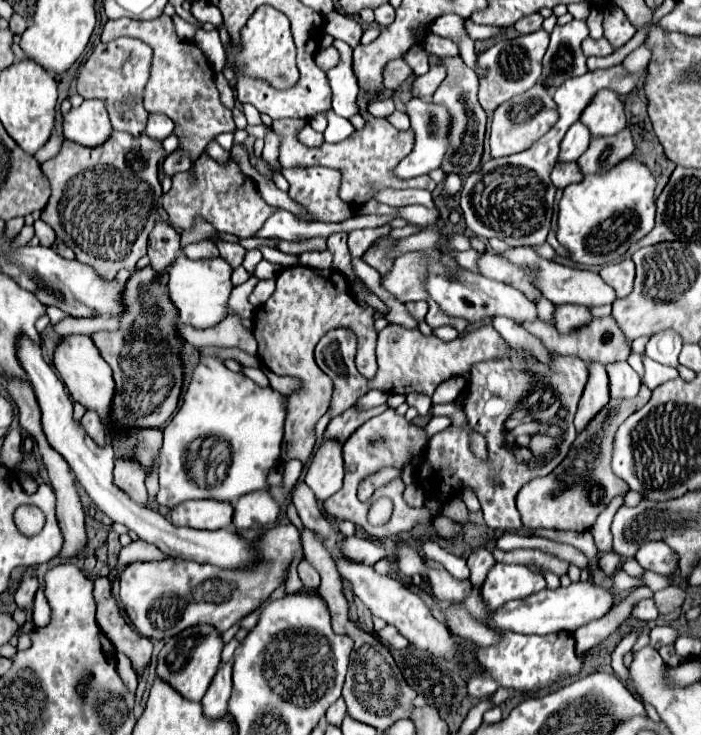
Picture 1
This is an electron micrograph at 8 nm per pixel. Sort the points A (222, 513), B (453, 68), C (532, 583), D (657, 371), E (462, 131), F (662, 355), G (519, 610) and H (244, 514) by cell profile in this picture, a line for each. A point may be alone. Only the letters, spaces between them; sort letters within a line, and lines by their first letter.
A
B E
C
D
F
G
H

